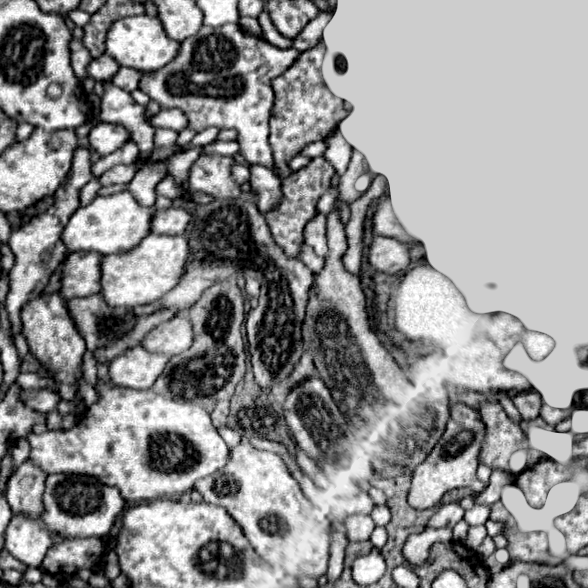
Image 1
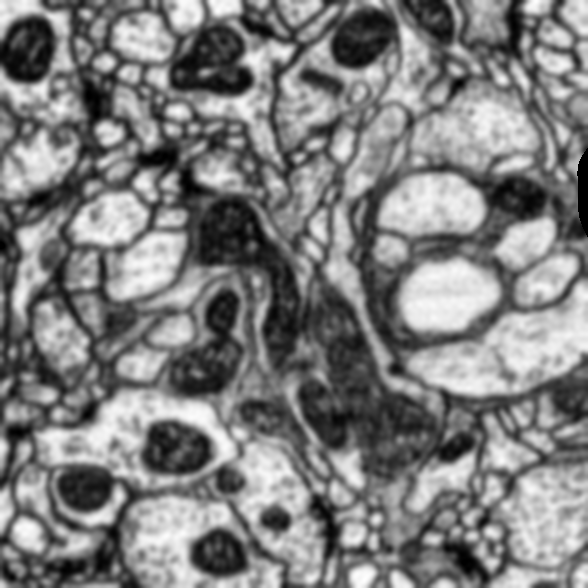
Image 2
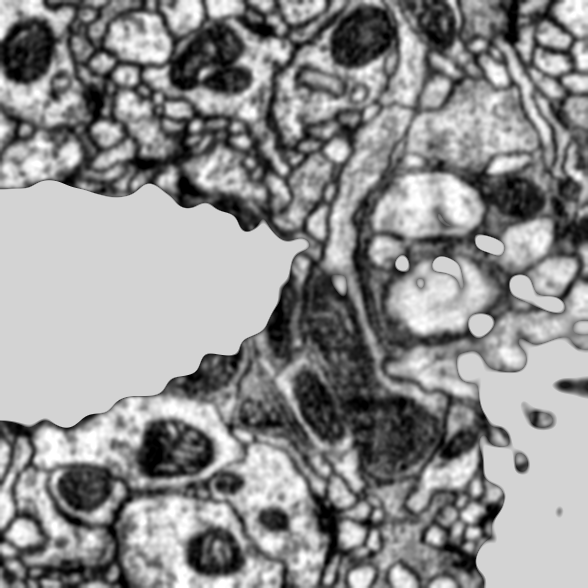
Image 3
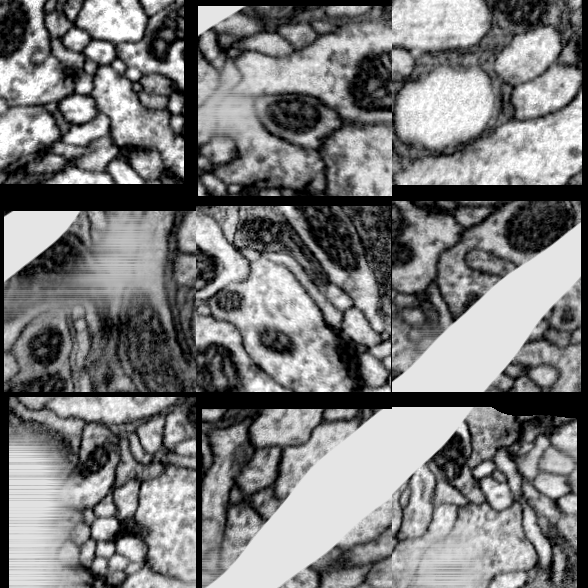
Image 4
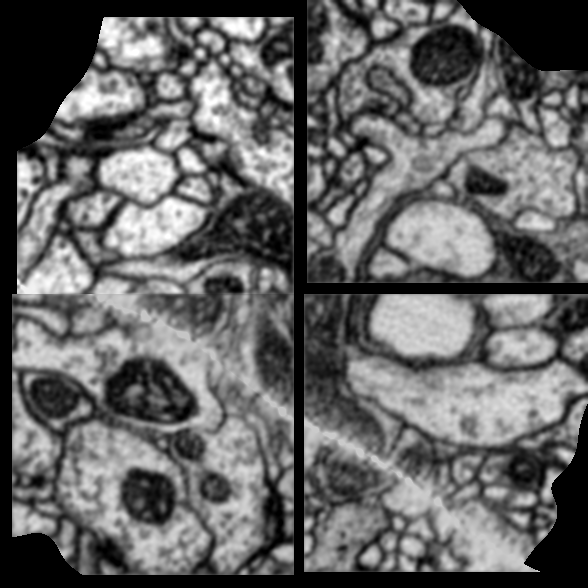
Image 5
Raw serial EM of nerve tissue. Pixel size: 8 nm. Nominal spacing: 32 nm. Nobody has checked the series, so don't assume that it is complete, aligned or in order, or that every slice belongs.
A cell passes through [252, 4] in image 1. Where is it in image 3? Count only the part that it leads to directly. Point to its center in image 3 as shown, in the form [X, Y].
[262, 0]

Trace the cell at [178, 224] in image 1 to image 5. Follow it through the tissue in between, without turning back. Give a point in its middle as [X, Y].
[195, 188]

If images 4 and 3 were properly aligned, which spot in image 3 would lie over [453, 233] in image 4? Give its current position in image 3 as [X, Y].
[283, 53]

